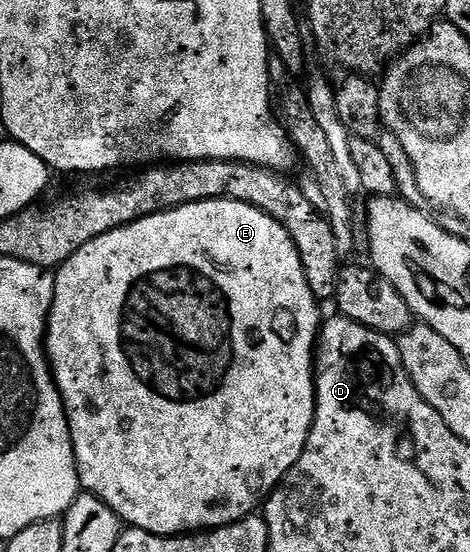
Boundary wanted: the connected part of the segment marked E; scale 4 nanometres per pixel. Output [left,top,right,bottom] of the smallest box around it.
[44,200,324,536]

